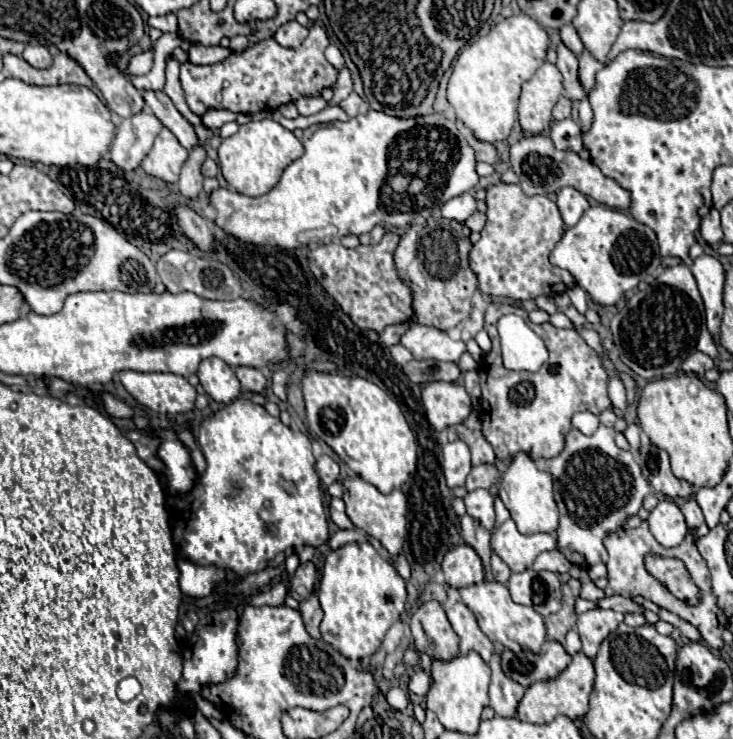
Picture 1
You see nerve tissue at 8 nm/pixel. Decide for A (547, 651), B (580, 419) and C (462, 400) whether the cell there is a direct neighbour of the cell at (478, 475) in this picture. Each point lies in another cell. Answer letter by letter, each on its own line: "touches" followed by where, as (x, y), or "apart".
A: apart
B: apart
C: apart

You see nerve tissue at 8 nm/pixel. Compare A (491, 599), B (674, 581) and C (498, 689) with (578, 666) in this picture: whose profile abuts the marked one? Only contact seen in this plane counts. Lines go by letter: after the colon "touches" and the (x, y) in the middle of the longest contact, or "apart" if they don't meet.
A: apart
B: apart
C: touches (518, 702)

